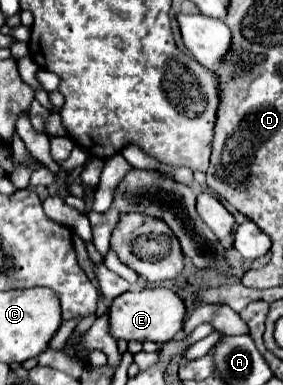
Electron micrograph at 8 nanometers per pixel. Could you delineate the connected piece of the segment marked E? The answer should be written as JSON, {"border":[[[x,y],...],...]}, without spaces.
{"border":[[[164,287],[144,289],[144,291],[126,291],[112,299],[108,307],[108,325],[110,335],[114,339],[124,341],[154,341],[154,343],[166,343],[176,333],[182,331],[182,319],[184,319],[184,303]]]}

